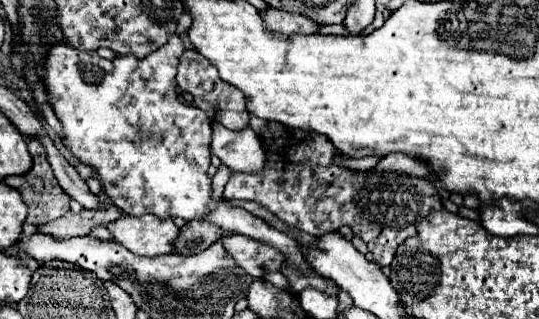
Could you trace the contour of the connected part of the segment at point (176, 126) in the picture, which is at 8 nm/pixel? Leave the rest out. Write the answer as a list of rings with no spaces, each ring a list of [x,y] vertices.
[[[173,35],[167,45],[153,51],[153,55],[147,55],[145,59],[137,59],[135,55],[117,55],[113,61],[99,57],[95,51],[77,51],[65,43],[55,43],[53,49],[47,55],[45,67],[45,89],[51,95],[53,111],[63,123],[63,143],[71,149],[71,153],[85,165],[91,165],[97,169],[103,189],[107,197],[113,201],[115,207],[119,207],[123,213],[129,215],[147,215],[153,213],[157,217],[183,217],[185,221],[191,219],[209,219],[211,223],[217,223],[221,229],[229,233],[241,233],[245,237],[251,237],[259,243],[265,243],[269,247],[277,247],[283,255],[281,273],[289,281],[289,287],[293,293],[301,293],[303,289],[317,289],[329,297],[339,297],[341,287],[333,283],[333,279],[313,271],[309,261],[305,259],[305,249],[285,233],[277,231],[275,227],[269,227],[263,219],[251,215],[245,209],[233,207],[227,199],[217,201],[215,209],[209,209],[211,203],[211,175],[207,173],[211,165],[211,153],[209,153],[209,139],[211,139],[211,119],[201,109],[193,109],[191,105],[185,105],[179,99],[177,93],[177,63],[183,55],[185,45],[179,35]]]

